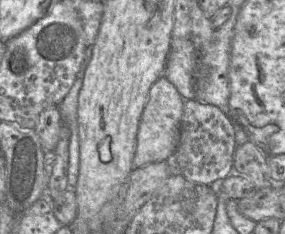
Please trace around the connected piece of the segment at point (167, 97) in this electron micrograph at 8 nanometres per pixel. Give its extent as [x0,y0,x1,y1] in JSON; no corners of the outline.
[133,76,185,169]

